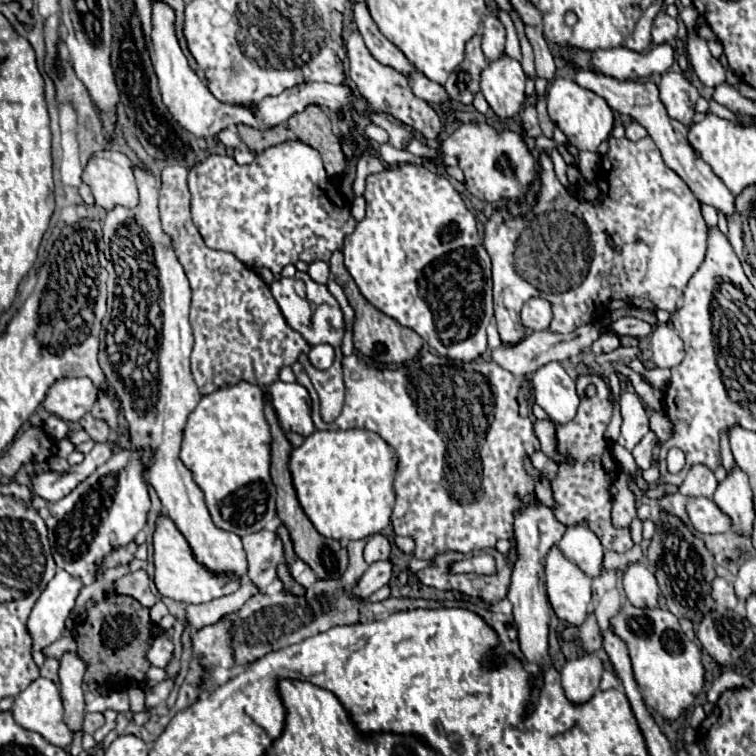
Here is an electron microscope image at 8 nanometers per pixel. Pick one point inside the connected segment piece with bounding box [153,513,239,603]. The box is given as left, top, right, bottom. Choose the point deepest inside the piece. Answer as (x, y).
(176, 576)

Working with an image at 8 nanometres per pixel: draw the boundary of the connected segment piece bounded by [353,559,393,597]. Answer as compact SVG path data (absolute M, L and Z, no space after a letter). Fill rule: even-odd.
M379 561L379 563L371 563L369 569L365 571L365 575L359 579L357 587L353 589L353 593L357 597L369 597L371 593L375 593L377 589L381 589L383 585L389 583L393 573L393 563L387 561Z

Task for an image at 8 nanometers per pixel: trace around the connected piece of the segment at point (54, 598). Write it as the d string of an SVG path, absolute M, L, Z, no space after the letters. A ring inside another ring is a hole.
M57 571L57 575L47 583L47 587L43 589L43 593L35 601L35 607L33 607L31 615L29 615L27 627L29 627L29 633L33 637L33 659L35 659L37 665L43 665L43 661L45 661L45 655L41 653L41 649L47 647L47 645L51 645L55 639L61 637L61 633L65 629L65 619L73 611L75 597L77 597L77 593L79 593L81 587L83 587L83 583L81 583L79 577L73 577L67 571Z

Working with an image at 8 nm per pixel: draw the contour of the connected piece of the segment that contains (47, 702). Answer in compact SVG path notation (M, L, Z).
M39 677L23 693L17 695L11 707L15 721L31 731L41 733L57 747L69 747L73 733L63 721L63 703L59 689L53 681Z

